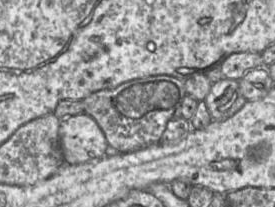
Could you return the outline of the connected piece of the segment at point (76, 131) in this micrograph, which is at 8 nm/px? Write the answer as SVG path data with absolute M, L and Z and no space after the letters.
M85 113L61 119L59 140L65 164L95 162L107 155L108 142L102 129Z

